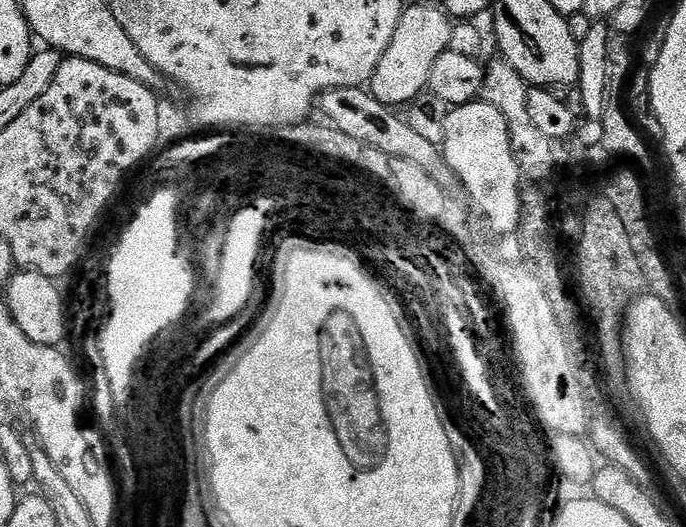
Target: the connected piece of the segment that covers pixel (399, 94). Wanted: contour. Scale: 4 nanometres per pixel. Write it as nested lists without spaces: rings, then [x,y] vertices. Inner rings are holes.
[[[437,3],[407,5],[398,27],[391,38],[390,46],[375,68],[370,81],[370,91],[380,103],[392,108],[411,103],[416,96],[427,89],[430,69],[444,51],[452,33],[453,21]]]

